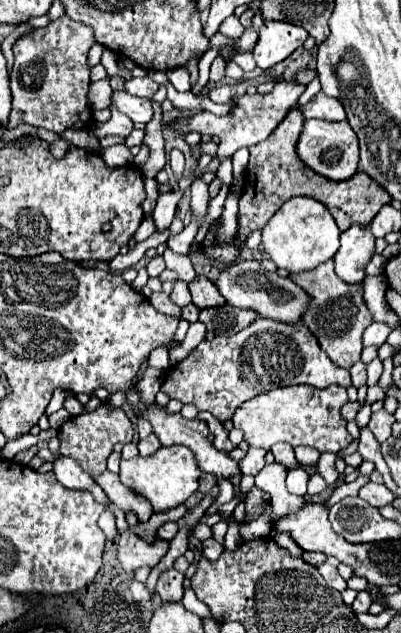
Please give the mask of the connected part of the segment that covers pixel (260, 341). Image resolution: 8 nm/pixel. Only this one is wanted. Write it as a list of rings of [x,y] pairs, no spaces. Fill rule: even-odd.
[[[258,318],[246,330],[228,338],[216,336],[214,340],[202,340],[186,360],[166,372],[160,390],[184,404],[194,404],[198,410],[208,410],[224,422],[242,402],[292,384],[308,384],[316,388],[338,384],[348,388],[350,372],[326,356],[304,324],[280,324],[276,320]]]

